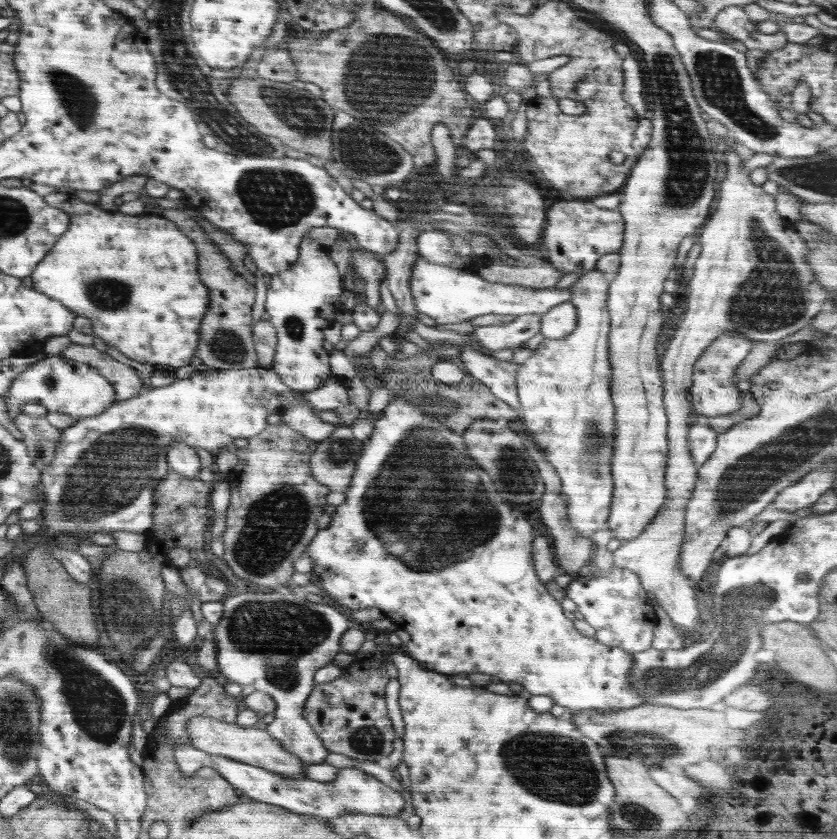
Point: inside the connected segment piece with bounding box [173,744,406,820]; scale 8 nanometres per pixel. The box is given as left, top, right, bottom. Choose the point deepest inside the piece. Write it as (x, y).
(353, 790)

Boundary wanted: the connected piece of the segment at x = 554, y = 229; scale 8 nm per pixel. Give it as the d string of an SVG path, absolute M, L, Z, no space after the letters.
M560 200L547 208L541 250L553 268L565 274L590 273L596 270L595 264L601 256L619 250L623 244L624 228L624 219L617 209L599 208L582 200Z

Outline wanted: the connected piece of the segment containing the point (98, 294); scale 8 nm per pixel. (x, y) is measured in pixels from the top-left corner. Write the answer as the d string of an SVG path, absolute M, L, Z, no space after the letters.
M62 192L50 193L48 196L44 196L44 200L49 205L53 205L56 208L64 208L64 212L68 212L72 216L72 220L76 218L76 226L70 226L66 232L59 239L59 242L52 248L50 254L46 256L38 264L38 267L32 272L32 275L28 278L28 283L37 292L47 294L55 300L61 302L67 306L68 309L72 309L78 317L86 316L89 320L92 320L92 329L97 337L100 337L106 345L115 347L118 352L123 354L132 360L142 362L144 364L151 364L153 366L162 364L162 366L170 366L177 369L180 366L188 366L192 357L197 355L198 344L200 343L200 324L204 316L208 313L210 307L210 290L202 284L200 281L198 270L196 266L196 245L194 241L184 235L180 228L176 226L176 223L166 219L162 214L144 212L141 215L128 216L128 214L118 214L114 211L104 212L104 210L98 210L99 206L92 206L92 204L86 204L78 198L72 198L68 194L62 194Z

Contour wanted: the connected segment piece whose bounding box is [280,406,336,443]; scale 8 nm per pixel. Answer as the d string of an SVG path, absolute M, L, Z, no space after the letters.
M290 406L281 412L282 421L296 430L302 438L314 440L317 443L326 440L335 430L330 422L324 422L319 418L319 412L313 411L310 407Z

